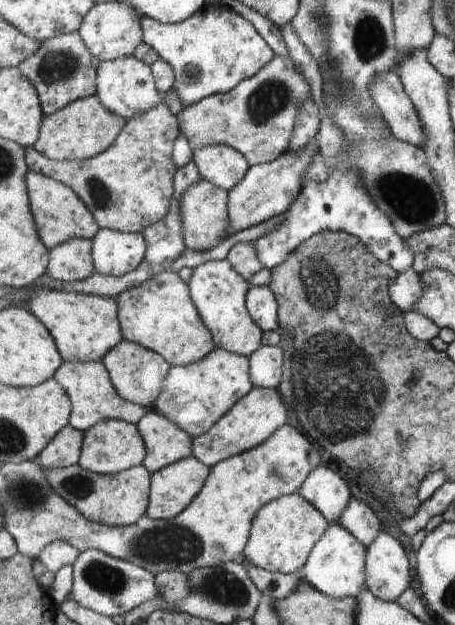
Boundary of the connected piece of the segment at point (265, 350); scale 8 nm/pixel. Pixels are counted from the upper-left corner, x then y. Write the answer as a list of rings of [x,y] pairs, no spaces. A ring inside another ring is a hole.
[[[263,345],[249,359],[254,386],[278,389],[285,366],[282,348],[278,345]]]

